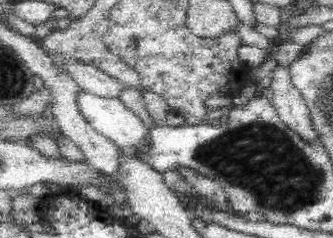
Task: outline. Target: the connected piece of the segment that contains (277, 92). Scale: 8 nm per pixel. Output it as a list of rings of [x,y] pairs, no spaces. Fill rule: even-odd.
[[[275,61],[275,68],[271,70],[270,86],[273,90],[271,103],[281,121],[287,127],[295,129],[303,139],[317,140],[309,106],[299,89],[293,84],[292,63],[283,66]]]

